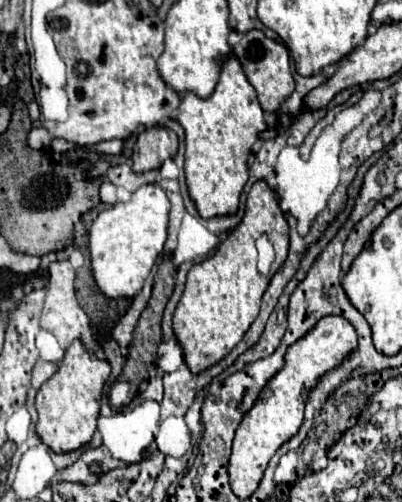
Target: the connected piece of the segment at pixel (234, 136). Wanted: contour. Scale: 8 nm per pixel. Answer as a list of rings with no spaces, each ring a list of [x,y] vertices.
[[[230,57],[220,73],[220,81],[208,99],[184,93],[180,101],[180,125],[186,131],[186,183],[196,211],[202,219],[234,215],[240,193],[248,181],[250,149],[266,131],[264,111],[254,87],[248,83],[240,61]]]

